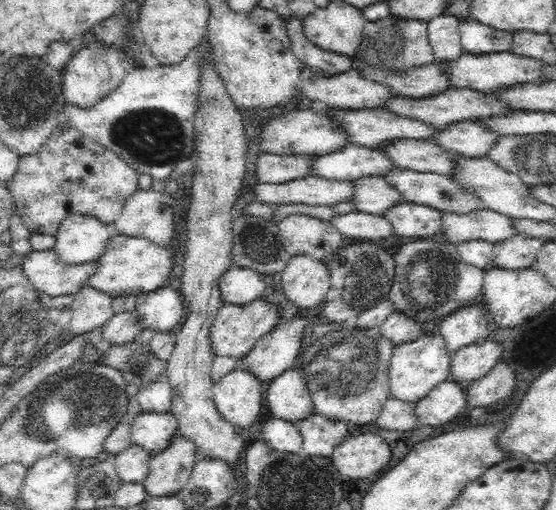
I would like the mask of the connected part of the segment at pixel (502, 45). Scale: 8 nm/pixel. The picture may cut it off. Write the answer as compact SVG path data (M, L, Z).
M461 21L460 46L462 53L471 55L487 55L487 53L511 52L513 34L486 27L475 21Z

